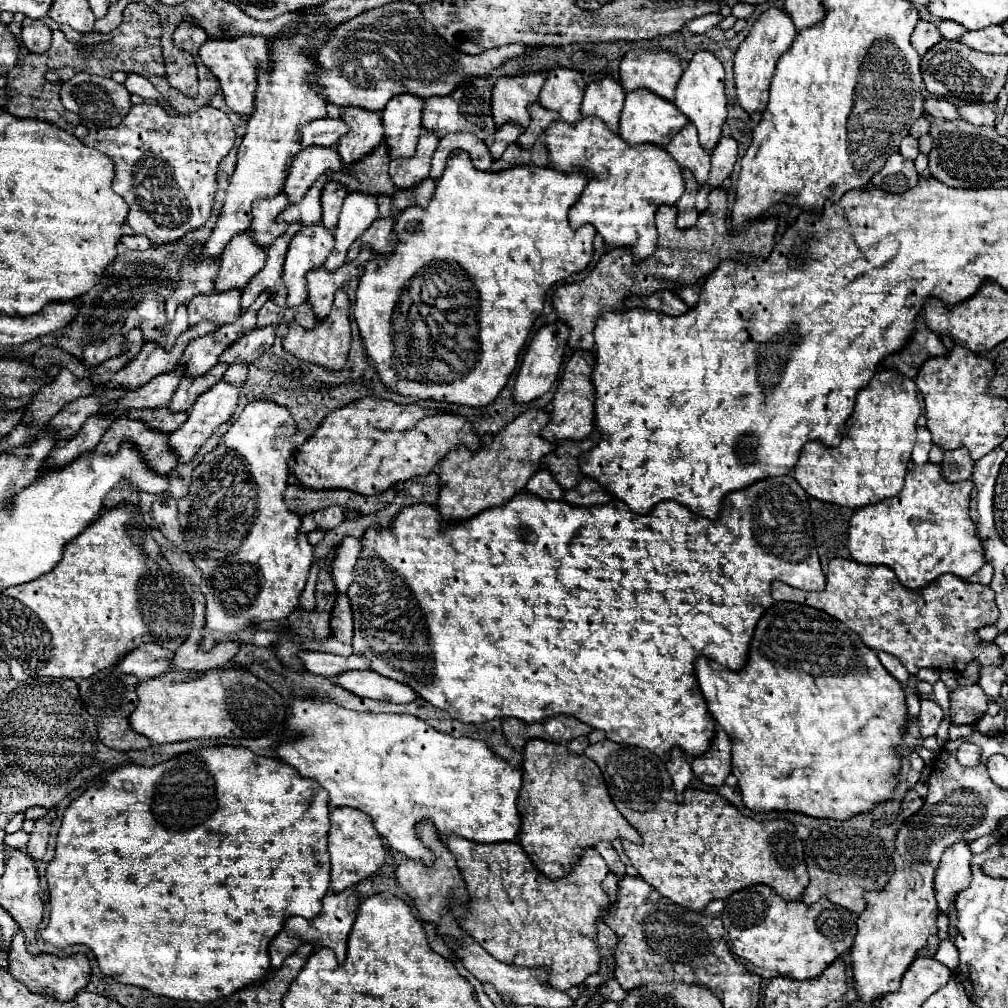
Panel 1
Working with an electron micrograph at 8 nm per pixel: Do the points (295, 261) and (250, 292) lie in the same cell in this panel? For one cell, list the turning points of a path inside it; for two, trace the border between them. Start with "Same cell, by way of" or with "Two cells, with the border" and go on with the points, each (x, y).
Two cells, with the border (286, 306), (286, 287), (285, 283), (283, 283), (282, 280), (282, 272), (283, 265), (285, 264), (285, 257), (292, 238)

